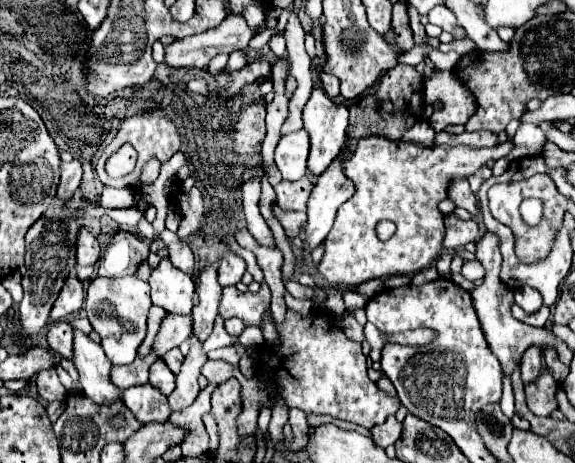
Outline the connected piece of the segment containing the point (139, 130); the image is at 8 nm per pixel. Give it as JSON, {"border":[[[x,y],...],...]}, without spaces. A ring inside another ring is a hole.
{"border":[[[139,113],[139,115],[131,117],[131,119],[121,121],[121,129],[119,129],[117,137],[115,137],[113,143],[105,149],[105,153],[99,157],[99,161],[97,161],[97,173],[99,173],[99,179],[101,179],[107,187],[127,187],[129,183],[133,183],[133,181],[139,177],[143,163],[147,163],[147,161],[153,159],[153,157],[159,159],[161,163],[165,163],[165,161],[169,161],[169,159],[175,155],[175,151],[179,149],[179,145],[181,145],[181,139],[179,139],[177,127],[175,127],[169,119],[165,119],[165,117],[159,115],[159,113],[151,113],[151,115],[143,115],[143,113]],[[123,143],[129,143],[129,145],[137,151],[137,163],[135,163],[135,169],[133,169],[127,177],[123,177],[123,179],[111,179],[111,177],[105,173],[105,161],[107,161],[107,159],[109,159],[109,157],[111,157]]]}

